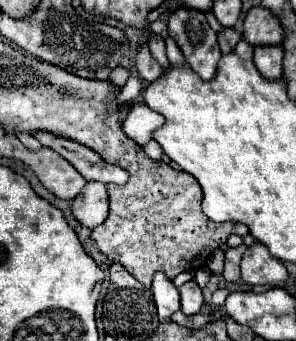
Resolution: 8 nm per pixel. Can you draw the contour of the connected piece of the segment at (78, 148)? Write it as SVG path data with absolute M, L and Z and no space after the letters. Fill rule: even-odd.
M34 133L34 137L44 145L54 149L56 153L60 153L66 161L70 161L78 173L86 179L86 181L100 181L100 183L116 183L116 185L124 185L128 181L128 173L122 167L116 165L108 165L96 151L64 139L64 137L56 137L52 133Z

